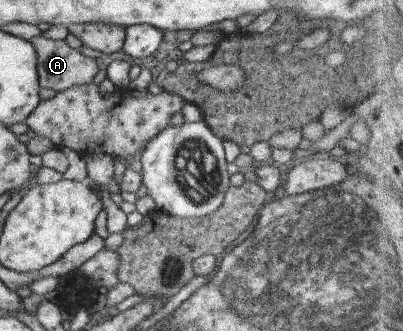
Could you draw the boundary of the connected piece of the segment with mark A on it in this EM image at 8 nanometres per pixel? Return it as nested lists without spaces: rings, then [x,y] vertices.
[[[35,36],[29,40],[37,54],[37,77],[40,87],[56,92],[70,87],[90,84],[98,66],[94,59],[86,57],[78,49],[72,49],[66,42]]]

